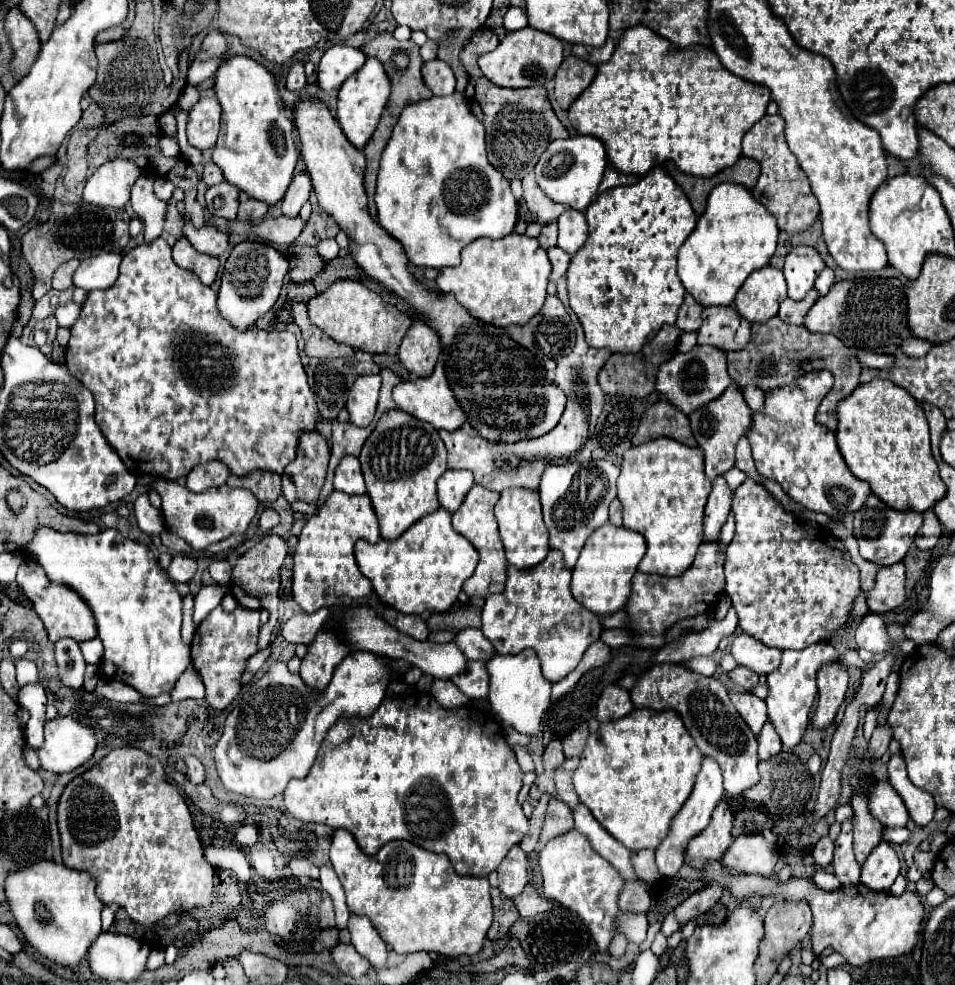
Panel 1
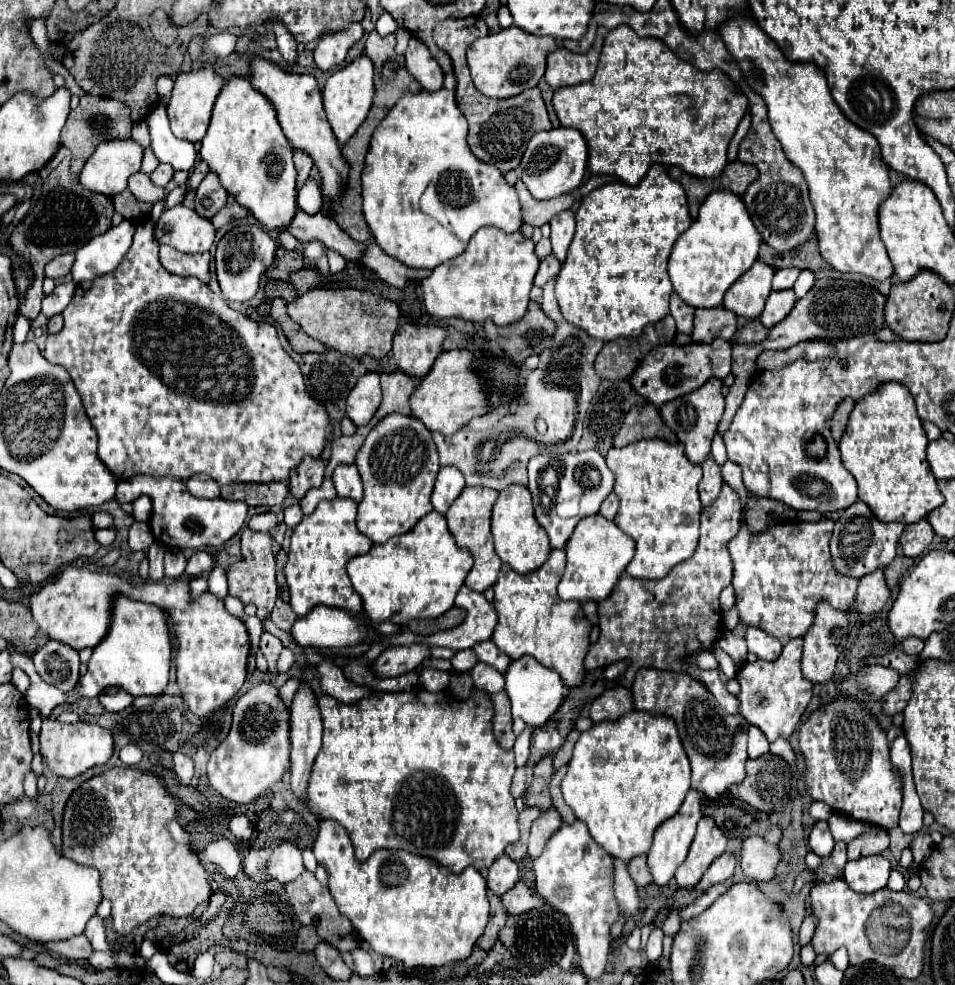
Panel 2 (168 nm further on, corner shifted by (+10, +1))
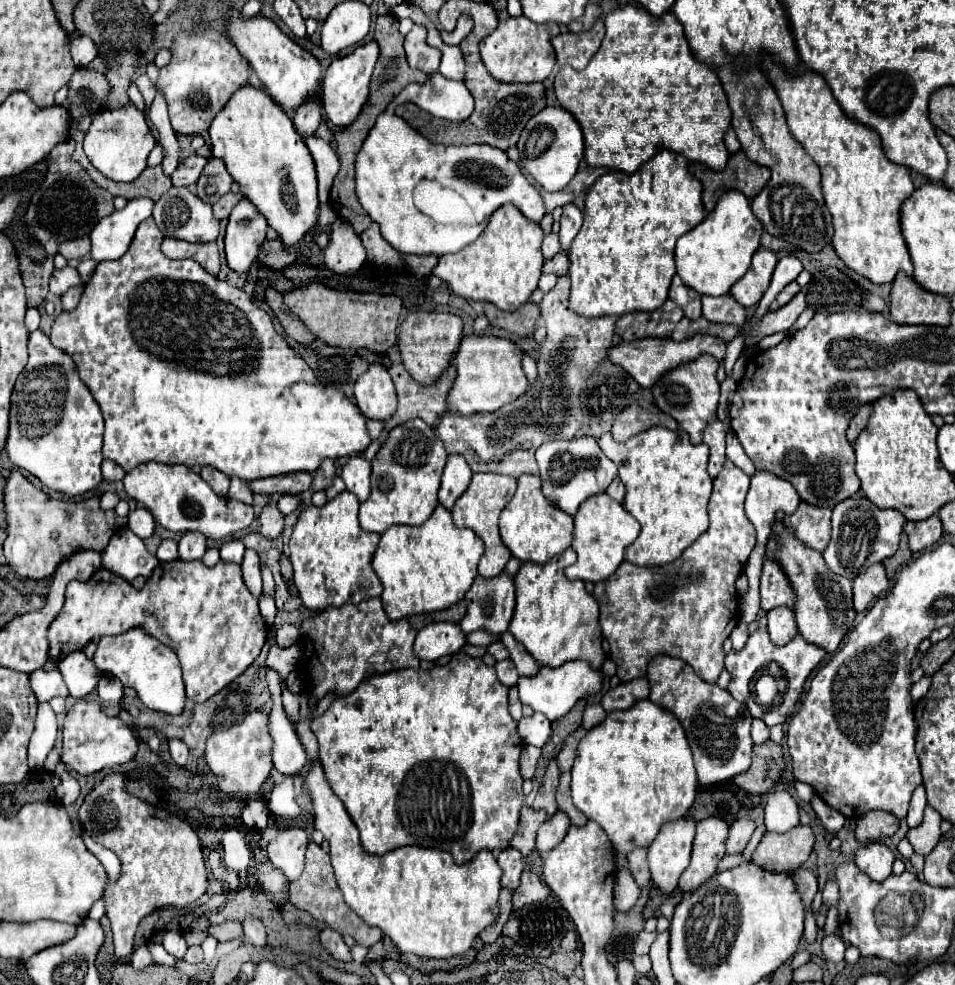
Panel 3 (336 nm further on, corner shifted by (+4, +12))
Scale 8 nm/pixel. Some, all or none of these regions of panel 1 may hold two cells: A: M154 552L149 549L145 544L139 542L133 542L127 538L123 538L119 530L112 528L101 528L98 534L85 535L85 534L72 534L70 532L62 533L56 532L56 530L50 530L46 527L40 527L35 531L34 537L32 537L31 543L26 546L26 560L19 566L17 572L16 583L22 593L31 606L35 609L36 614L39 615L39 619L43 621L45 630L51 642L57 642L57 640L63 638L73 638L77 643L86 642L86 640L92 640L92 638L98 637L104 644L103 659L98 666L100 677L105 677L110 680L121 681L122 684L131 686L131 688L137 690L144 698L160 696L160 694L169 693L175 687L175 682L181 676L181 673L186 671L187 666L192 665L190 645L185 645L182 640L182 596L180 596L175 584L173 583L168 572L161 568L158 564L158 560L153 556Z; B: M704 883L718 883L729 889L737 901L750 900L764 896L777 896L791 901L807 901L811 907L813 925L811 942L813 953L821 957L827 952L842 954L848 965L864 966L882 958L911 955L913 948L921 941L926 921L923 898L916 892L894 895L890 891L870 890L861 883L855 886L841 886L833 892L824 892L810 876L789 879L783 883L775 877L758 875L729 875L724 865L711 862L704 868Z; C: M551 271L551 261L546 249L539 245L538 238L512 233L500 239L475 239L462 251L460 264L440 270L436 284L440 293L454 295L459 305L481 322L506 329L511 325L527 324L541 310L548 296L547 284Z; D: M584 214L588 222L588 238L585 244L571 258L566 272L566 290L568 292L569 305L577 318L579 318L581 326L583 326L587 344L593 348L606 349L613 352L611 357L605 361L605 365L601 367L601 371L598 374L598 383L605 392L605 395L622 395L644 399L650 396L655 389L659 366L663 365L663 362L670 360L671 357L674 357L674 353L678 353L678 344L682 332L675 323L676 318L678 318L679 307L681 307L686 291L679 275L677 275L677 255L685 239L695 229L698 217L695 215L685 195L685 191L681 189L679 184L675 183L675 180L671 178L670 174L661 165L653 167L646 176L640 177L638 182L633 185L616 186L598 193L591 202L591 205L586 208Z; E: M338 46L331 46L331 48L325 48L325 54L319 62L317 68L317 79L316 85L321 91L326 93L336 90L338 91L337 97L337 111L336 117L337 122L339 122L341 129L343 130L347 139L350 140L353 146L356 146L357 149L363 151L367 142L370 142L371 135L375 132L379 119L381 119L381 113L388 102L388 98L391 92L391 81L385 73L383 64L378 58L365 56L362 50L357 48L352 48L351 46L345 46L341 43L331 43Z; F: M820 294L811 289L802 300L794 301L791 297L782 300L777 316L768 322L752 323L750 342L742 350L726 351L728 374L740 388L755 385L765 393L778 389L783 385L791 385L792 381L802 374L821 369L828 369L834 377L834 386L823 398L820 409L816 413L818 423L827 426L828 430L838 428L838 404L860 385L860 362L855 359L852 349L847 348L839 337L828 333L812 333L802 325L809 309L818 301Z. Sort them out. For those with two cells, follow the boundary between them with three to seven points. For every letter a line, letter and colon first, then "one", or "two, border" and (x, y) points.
A: two, border (26, 559), (33, 560), (50, 579), (63, 582), (82, 598), (91, 610), (98, 636)
B: one
C: one
D: two, border (674, 324), (664, 324), (637, 351), (615, 351), (613, 353)
E: two, border (368, 57), (353, 74), (338, 90)
F: two, border (777, 315), (788, 324), (801, 326)

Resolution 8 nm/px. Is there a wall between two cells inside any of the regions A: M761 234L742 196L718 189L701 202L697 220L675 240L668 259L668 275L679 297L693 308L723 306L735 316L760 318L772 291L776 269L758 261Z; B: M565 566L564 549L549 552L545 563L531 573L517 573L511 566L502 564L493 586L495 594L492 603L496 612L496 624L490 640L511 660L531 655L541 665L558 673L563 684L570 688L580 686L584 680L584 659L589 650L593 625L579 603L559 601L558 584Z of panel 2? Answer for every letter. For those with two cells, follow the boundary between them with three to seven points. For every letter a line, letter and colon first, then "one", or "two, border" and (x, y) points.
A: two, border (757, 259), (723, 295), (722, 305)
B: one

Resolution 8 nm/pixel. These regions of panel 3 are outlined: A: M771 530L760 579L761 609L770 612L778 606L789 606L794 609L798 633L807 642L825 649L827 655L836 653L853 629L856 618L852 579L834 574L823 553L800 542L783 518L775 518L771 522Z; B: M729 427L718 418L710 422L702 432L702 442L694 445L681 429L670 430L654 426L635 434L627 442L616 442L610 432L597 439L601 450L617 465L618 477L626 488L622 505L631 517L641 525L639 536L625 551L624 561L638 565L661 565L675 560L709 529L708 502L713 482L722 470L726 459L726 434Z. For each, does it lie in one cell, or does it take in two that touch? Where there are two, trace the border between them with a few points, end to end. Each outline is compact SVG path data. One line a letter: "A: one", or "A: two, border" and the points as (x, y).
A: two, border (770, 537), (776, 542), (773, 559), (784, 573), (794, 593), (794, 608)
B: two, border (702, 440), (709, 450), (707, 472), (713, 479)

